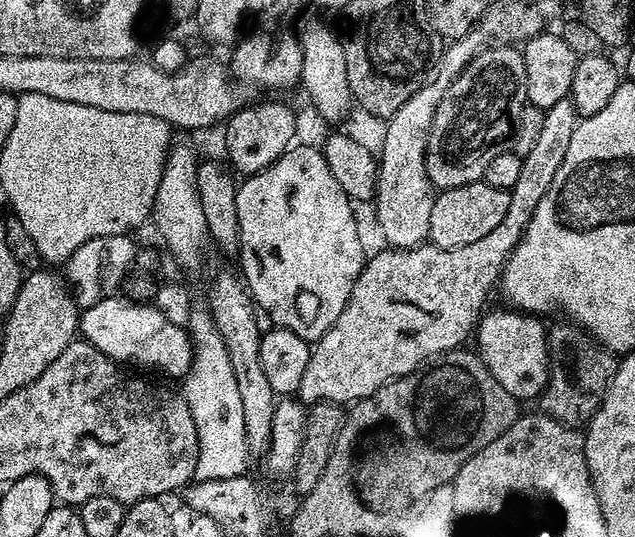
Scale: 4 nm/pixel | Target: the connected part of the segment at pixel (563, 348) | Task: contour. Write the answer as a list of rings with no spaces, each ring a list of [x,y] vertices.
[[[561,321],[548,331],[550,344],[550,376],[540,396],[541,414],[560,421],[566,427],[581,428],[600,409],[604,393],[616,377],[619,360],[615,352],[597,342],[589,331],[582,330],[573,321]]]

